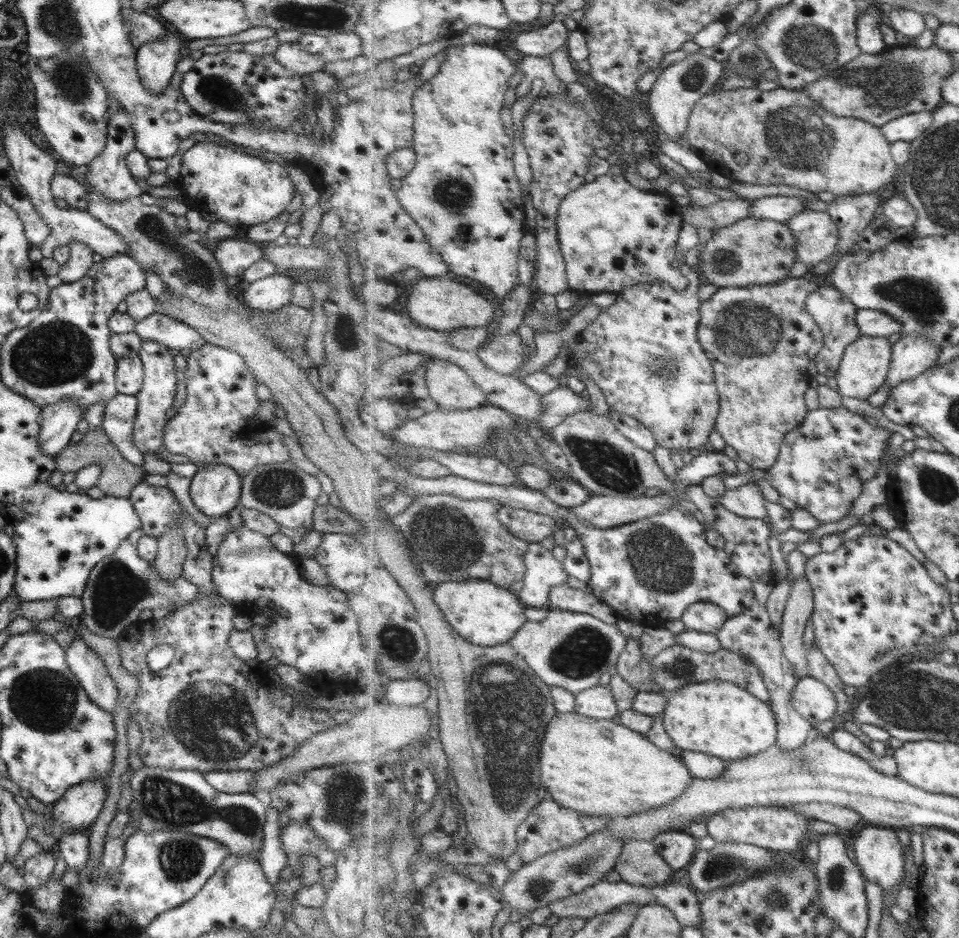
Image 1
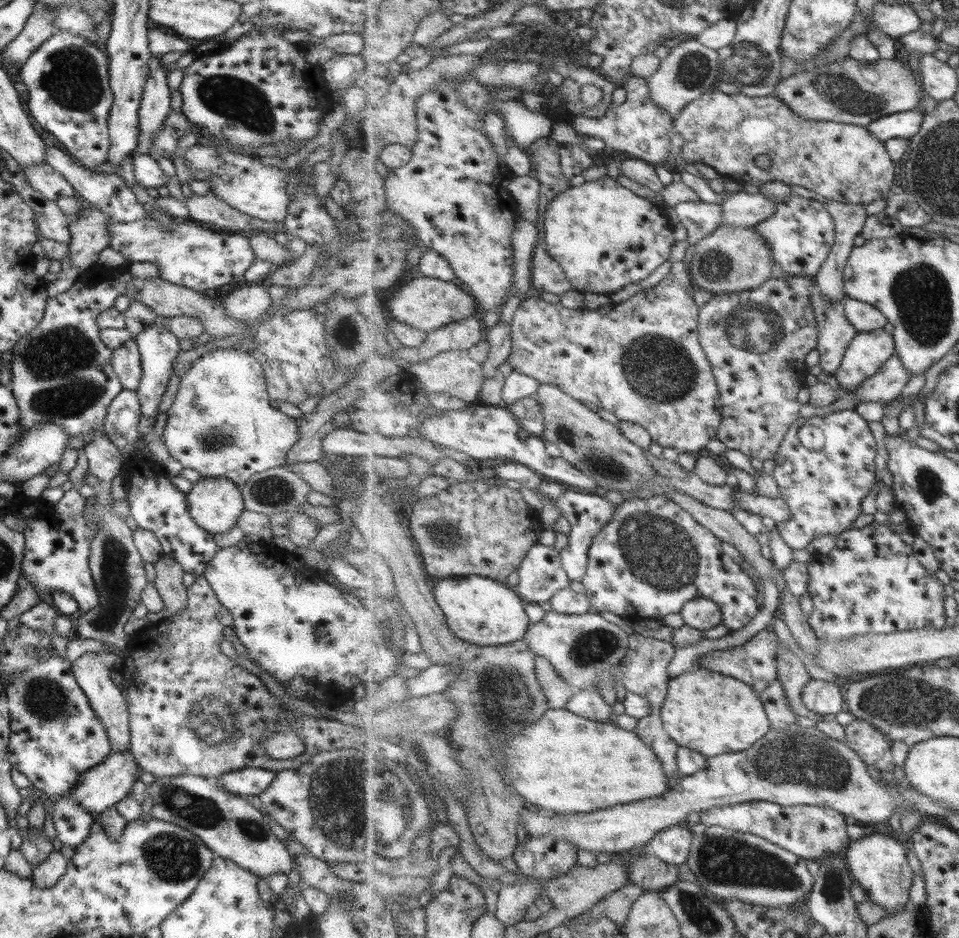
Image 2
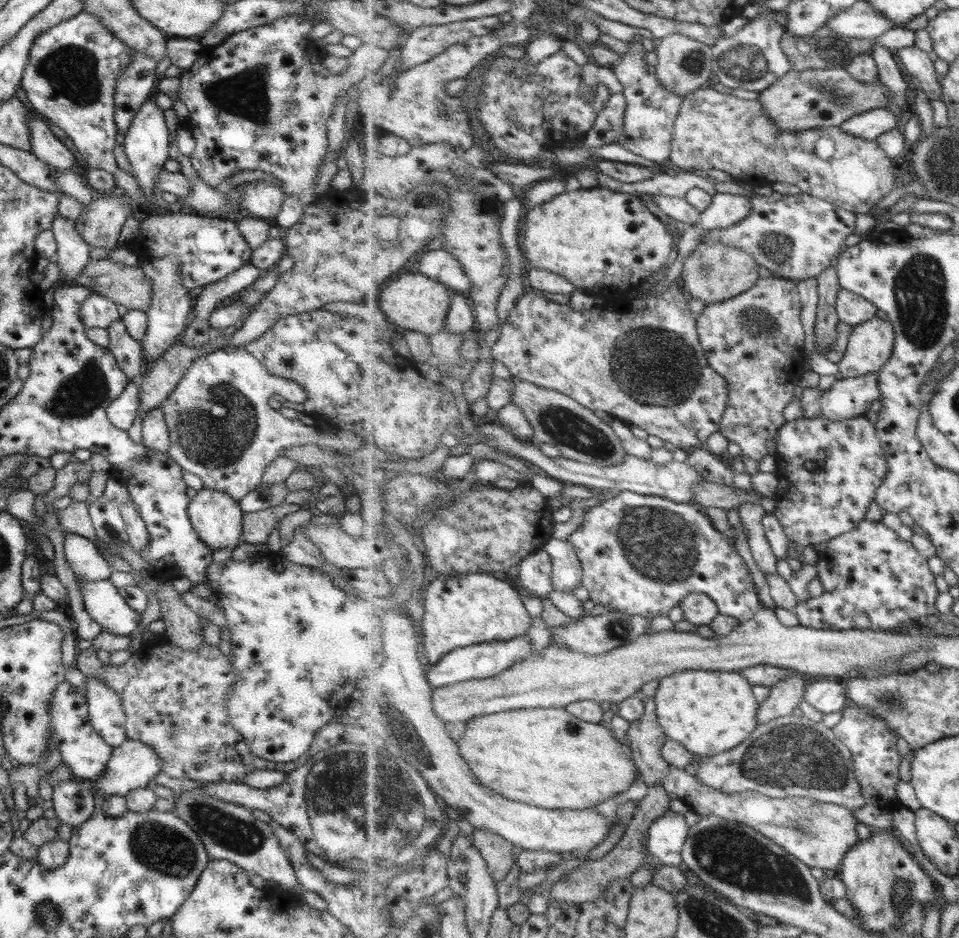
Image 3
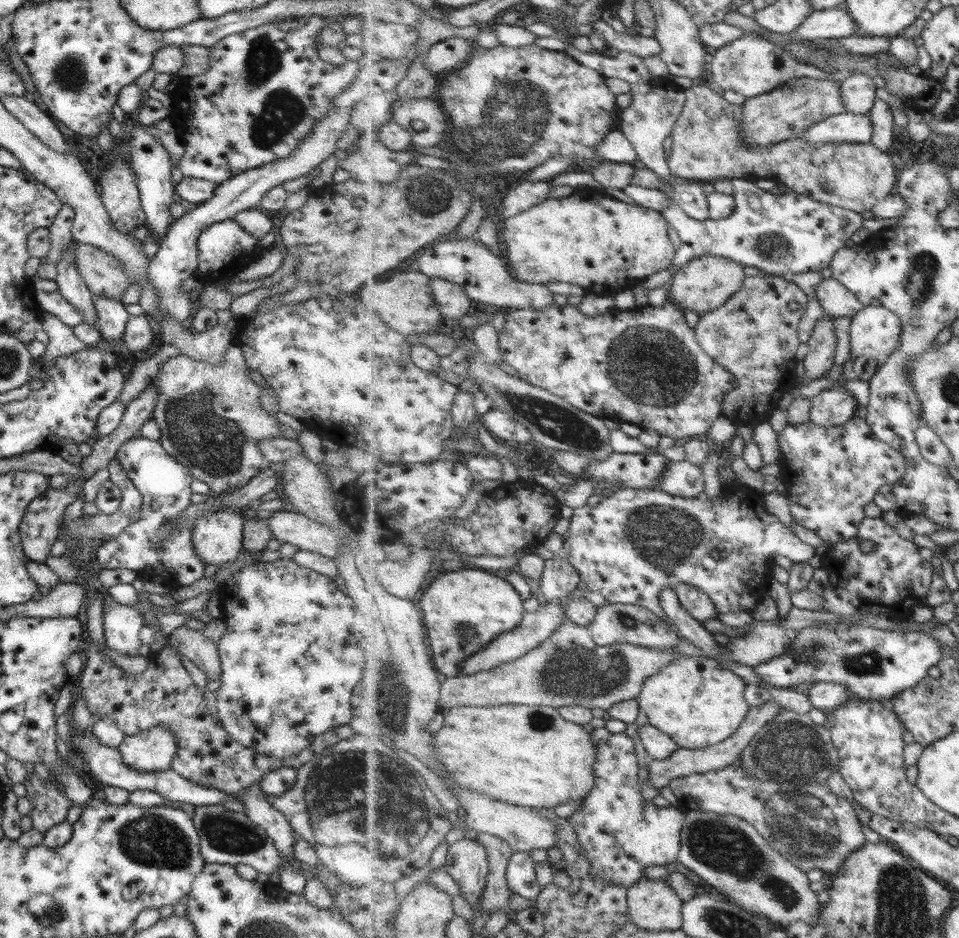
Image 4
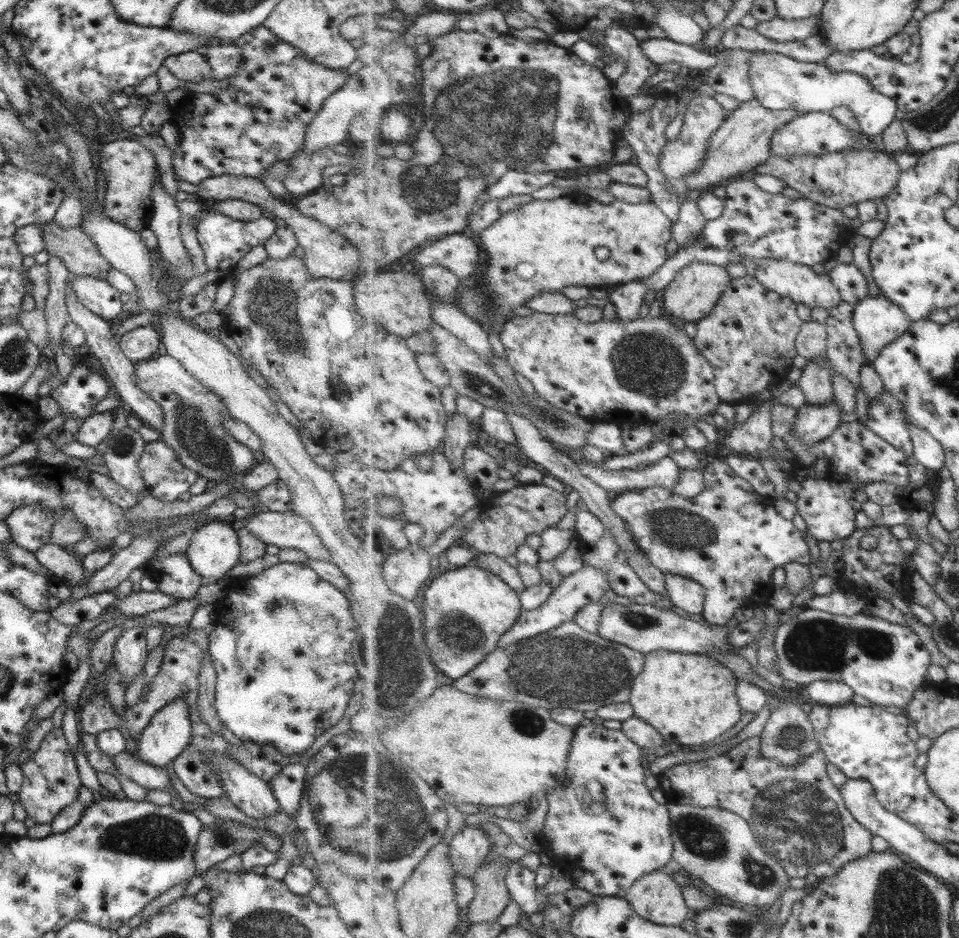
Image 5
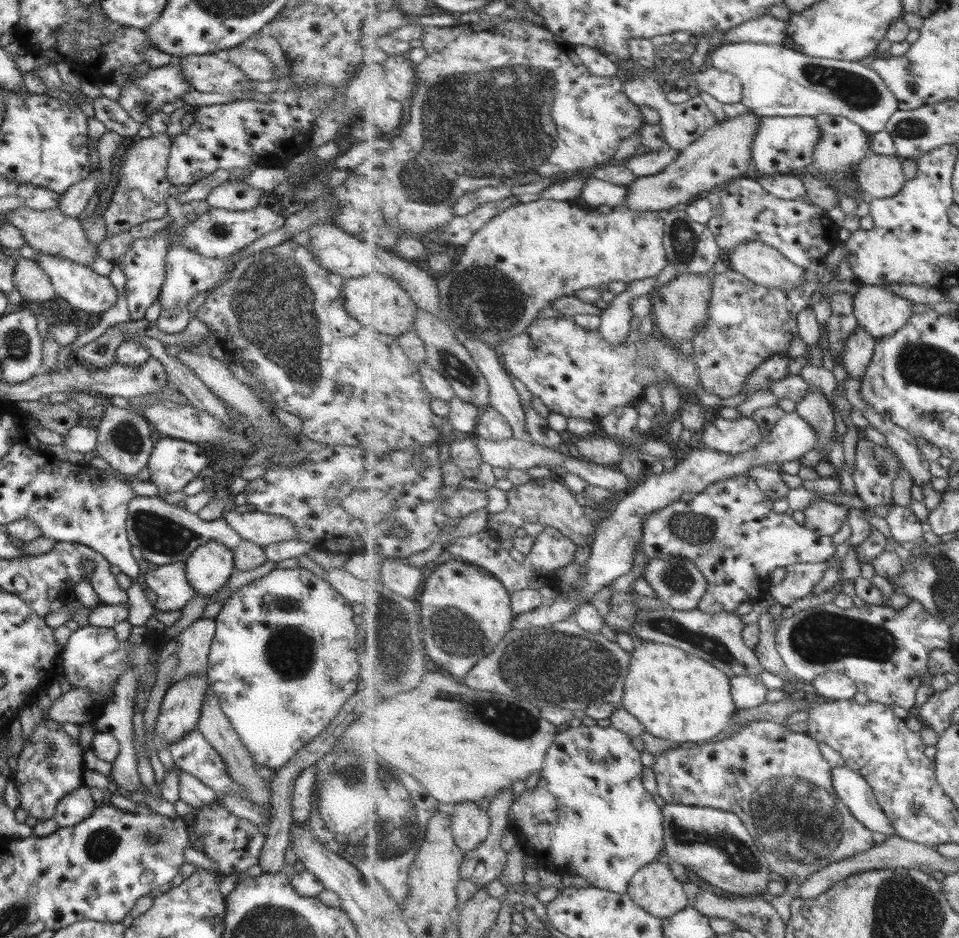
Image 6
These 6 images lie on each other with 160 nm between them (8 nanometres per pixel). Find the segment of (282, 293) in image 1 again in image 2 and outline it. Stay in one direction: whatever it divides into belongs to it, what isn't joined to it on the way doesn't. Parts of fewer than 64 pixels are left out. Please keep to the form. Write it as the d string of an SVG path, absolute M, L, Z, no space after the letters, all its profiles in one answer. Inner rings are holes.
M252 283L233 290L223 301L229 316L246 323L258 320L275 303L267 283Z

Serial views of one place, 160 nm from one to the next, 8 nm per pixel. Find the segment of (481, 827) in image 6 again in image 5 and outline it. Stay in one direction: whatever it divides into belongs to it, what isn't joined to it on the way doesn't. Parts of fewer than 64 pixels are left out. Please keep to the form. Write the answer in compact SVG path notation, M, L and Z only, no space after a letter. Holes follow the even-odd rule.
M465 826L450 842L450 858L457 874L473 879L483 860L492 850L487 832L475 826Z

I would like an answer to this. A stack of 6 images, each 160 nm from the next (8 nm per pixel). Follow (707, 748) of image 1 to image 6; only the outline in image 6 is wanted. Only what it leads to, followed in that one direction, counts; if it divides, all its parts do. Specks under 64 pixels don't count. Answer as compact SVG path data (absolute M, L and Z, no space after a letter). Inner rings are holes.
M638 641L631 654L631 667L625 679L622 704L641 721L648 733L675 743L705 742L730 727L738 706L733 698L732 681L723 670L703 657L663 642Z

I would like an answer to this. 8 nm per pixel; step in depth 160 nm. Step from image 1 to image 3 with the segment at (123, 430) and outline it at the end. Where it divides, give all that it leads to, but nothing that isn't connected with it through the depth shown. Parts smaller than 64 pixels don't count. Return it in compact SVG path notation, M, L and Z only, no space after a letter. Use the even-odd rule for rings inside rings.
M130 382L126 384L123 392L109 403L106 415L115 428L126 431L137 418L139 407L137 383Z

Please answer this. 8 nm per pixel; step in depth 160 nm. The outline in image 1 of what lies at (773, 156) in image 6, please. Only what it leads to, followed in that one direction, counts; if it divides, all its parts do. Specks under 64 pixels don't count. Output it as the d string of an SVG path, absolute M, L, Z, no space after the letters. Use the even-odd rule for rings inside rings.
M919 112L901 116L886 126L881 127L885 138L890 143L897 141L913 142L929 131L933 125L933 113Z

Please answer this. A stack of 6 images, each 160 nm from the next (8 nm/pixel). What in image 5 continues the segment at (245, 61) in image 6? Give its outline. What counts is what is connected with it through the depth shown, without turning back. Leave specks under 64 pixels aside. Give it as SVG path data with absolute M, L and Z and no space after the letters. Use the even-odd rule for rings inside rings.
M215 42L201 51L209 69L211 69L213 81L226 80L231 74L235 74L241 64L241 53L232 43Z

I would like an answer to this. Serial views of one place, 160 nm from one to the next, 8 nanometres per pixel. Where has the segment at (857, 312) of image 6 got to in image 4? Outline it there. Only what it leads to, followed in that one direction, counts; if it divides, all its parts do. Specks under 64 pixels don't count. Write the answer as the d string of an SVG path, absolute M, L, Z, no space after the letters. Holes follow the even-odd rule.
M865 305L856 316L852 317L851 325L851 356L843 366L845 378L848 380L870 381L872 376L888 361L898 349L903 334L901 319L892 310L879 306Z

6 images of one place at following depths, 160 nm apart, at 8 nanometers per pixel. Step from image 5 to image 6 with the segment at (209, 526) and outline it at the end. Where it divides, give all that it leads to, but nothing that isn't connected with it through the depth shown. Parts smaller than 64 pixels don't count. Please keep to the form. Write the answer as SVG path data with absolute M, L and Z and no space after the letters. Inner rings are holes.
M205 542L203 546L197 546L195 551L184 562L187 582L193 587L195 596L200 594L211 599L219 598L219 590L229 580L234 571L232 550L225 548L221 542Z

